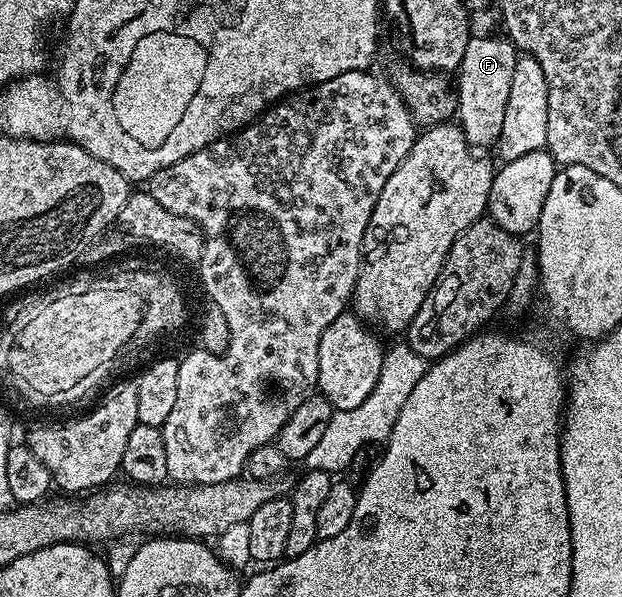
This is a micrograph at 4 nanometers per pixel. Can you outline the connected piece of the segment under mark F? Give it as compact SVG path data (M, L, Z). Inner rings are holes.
M471 36L468 47L464 47L464 59L456 71L456 121L462 126L462 134L471 147L478 145L497 146L500 127L504 127L504 111L508 108L508 90L512 88L512 71L516 67L520 53L514 42L505 36L478 37Z

